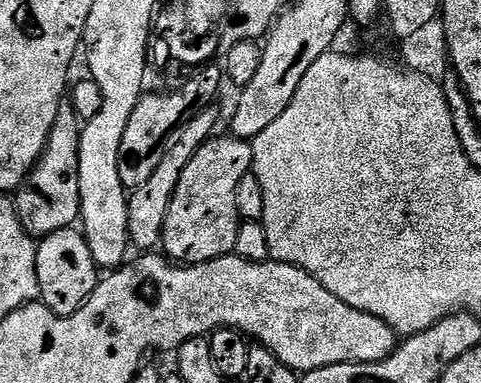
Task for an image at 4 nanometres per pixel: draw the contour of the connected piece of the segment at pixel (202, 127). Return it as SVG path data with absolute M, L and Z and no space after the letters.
M215 107L207 108L202 114L198 114L198 118L194 118L194 122L186 125L182 134L178 134L178 142L174 142L174 146L170 146L170 150L166 150L166 158L162 158L162 162L158 162L154 174L150 174L150 179L143 186L131 189L128 197L128 238L133 249L140 248L136 250L148 254L161 247L164 239L166 210L170 210L170 198L174 198L178 178L182 178L182 170L186 170L186 166L190 166L190 158L194 158L194 154L198 154L198 150L207 140L213 139L214 133L217 131L217 129L215 130L216 123L220 120L216 111Z

